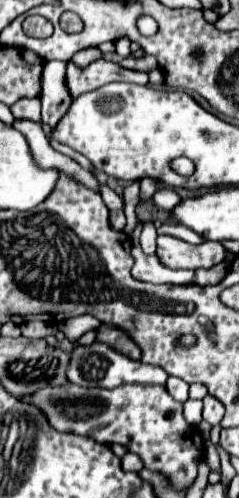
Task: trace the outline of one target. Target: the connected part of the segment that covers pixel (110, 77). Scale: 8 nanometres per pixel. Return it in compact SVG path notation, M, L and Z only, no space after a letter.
M107 59L93 61L87 67L79 67L73 61L67 63L65 83L67 83L67 89L69 89L73 99L77 95L85 93L85 91L93 91L93 89L101 87L103 83L111 83L111 81L125 81L125 83L147 85L149 77L143 71L125 69L119 63L113 63L113 61L107 61Z

